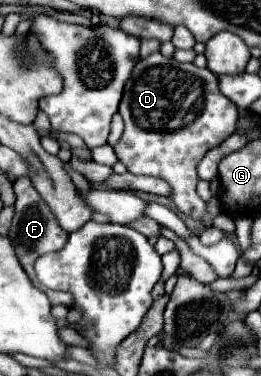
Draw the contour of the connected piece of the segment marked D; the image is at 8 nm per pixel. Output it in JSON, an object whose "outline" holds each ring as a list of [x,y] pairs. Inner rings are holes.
{"outline":[[[150,54],[136,62],[120,102],[124,134],[114,146],[128,172],[166,180],[174,194],[172,200],[184,214],[202,220],[206,202],[196,194],[196,166],[204,154],[220,146],[236,132],[238,108],[220,92],[218,78],[208,68],[180,64],[162,54]]]}

